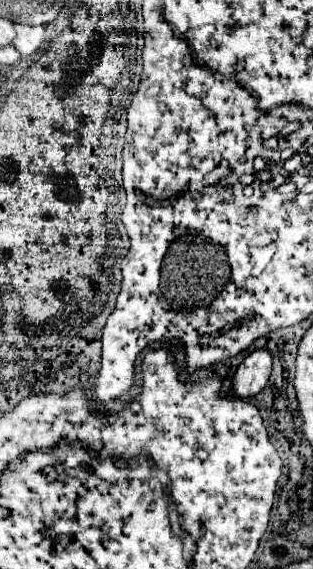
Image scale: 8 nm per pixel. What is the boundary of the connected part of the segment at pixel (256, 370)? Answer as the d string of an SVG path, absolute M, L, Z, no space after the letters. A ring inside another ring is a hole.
M256 349L252 351L236 369L234 383L232 383L232 393L236 397L248 399L258 395L264 385L268 383L272 371L272 355L268 349Z

